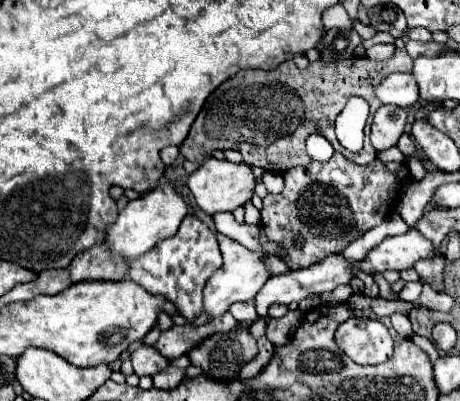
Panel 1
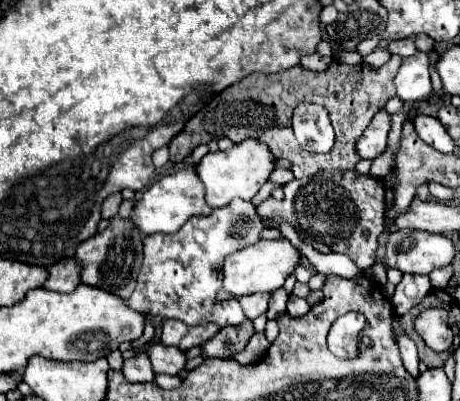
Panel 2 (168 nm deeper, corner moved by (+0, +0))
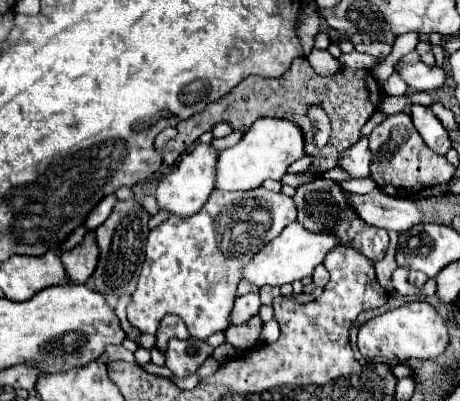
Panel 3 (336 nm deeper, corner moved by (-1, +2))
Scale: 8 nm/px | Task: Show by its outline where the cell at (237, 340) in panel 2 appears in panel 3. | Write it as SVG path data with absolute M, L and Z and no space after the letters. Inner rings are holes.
M255 315L255 317L251 317L243 325L229 327L225 331L225 341L231 343L235 349L251 349L259 341L261 327L263 327L263 323L261 323L259 315Z

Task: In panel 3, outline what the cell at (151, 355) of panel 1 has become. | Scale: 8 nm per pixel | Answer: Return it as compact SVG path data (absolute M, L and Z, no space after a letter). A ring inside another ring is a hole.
M189 337L187 341L171 339L167 347L167 367L175 377L185 377L195 373L203 361L213 353L213 347L207 341Z

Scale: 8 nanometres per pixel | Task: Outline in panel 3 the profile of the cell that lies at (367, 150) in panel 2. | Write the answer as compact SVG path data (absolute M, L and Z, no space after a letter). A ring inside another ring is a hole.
M367 137L359 139L353 149L347 149L341 153L341 161L337 161L337 167L345 169L351 179L365 179L369 177L369 161L371 151L367 149Z

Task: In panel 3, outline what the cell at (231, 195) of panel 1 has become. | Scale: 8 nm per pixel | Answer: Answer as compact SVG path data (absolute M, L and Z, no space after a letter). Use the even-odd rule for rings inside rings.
M259 119L245 133L241 143L235 147L223 149L217 161L217 181L215 187L223 191L239 189L257 189L265 179L281 181L289 165L305 155L305 143L301 129L287 119Z

